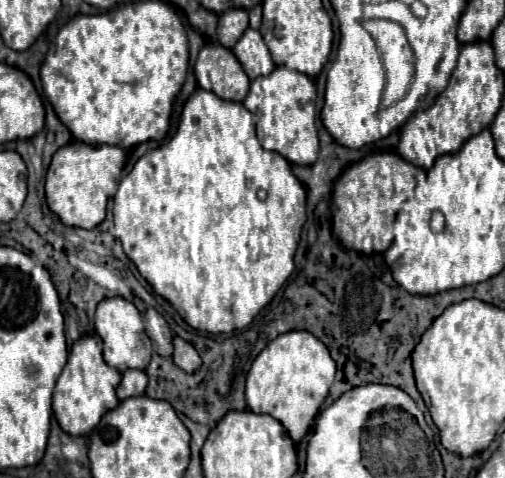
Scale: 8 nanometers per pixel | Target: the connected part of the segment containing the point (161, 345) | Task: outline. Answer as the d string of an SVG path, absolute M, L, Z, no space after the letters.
M148 306L148 310L144 312L144 326L146 326L146 334L152 342L154 352L158 352L160 356L170 356L172 354L172 342L170 342L172 332L164 316L156 312L156 308Z

